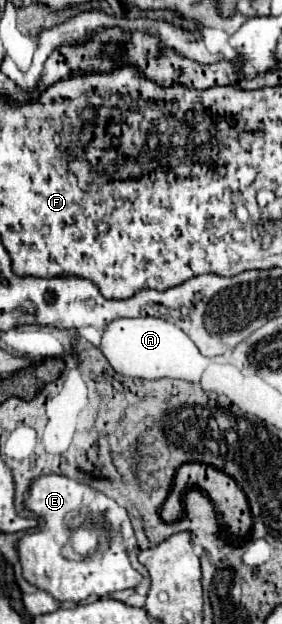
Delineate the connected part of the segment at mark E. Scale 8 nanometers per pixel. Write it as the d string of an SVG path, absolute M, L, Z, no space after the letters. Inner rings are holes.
M53 474L53 476L41 476L29 492L29 498L25 500L25 506L35 512L41 520L43 526L37 532L25 534L17 548L19 548L19 558L23 566L23 576L27 582L33 586L49 592L57 600L65 602L83 602L89 596L107 596L109 592L115 590L125 590L125 588L135 588L141 582L141 574L131 566L127 550L135 548L135 534L129 522L129 516L125 508L121 508L115 500L105 496L99 490L93 490L87 484L79 484L75 480L69 480L65 476ZM99 510L99 514L105 516L105 520L115 526L115 542L99 554L93 556L79 556L69 552L67 542L71 536L71 520L83 512Z

